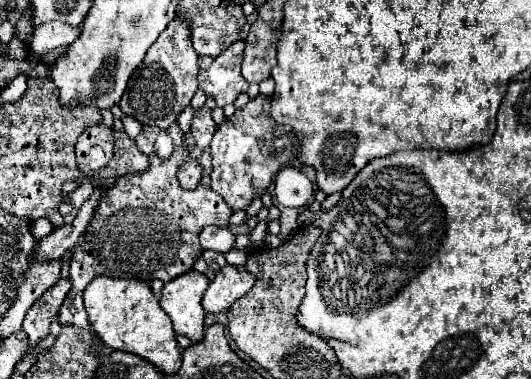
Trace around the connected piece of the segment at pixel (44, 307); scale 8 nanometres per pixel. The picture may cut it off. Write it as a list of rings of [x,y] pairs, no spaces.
[[[58,279],[26,313],[22,329],[28,341],[32,341],[32,349],[28,349],[28,353],[34,353],[38,343],[50,335],[50,323],[56,319],[60,305],[64,303],[64,297],[70,291],[70,285],[70,279]]]

